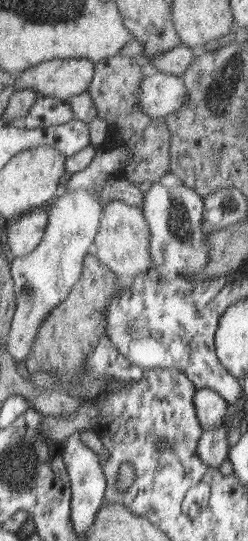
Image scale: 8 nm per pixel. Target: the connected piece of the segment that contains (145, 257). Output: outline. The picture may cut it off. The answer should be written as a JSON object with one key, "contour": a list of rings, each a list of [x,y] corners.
{"contour":[[[109,200],[100,219],[92,252],[100,261],[116,273],[116,277],[129,282],[133,277],[152,271],[152,255],[149,252],[151,232],[144,212],[137,206],[129,206],[122,200]]]}

